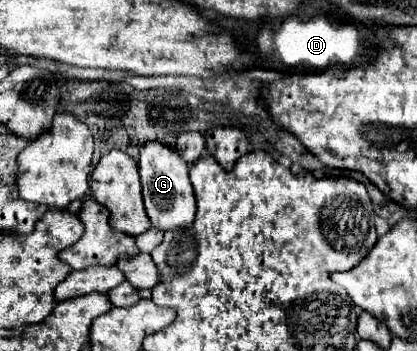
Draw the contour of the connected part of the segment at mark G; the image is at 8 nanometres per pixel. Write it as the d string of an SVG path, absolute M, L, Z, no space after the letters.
M149 140L143 142L139 152L139 172L141 172L141 184L143 184L143 200L145 210L153 226L159 230L173 230L189 226L195 218L195 196L193 186L189 182L189 168L179 154L175 154L175 148Z

